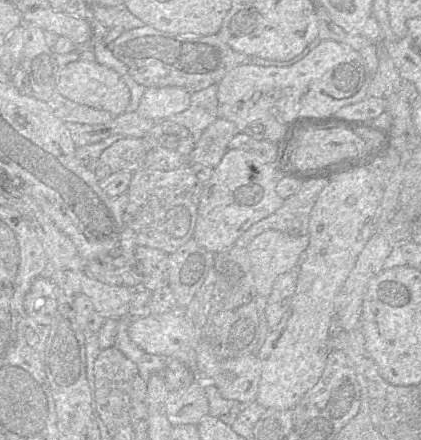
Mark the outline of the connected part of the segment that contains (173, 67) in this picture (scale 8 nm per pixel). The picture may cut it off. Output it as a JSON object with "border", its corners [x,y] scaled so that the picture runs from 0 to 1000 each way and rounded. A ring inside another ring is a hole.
{"border":[[[342,57],[297,68],[257,107],[302,150],[306,168],[323,189],[347,200],[418,195],[461,211],[506,191],[518,191],[542,164],[575,145],[689,150],[724,130],[760,95],[762,91],[753,84],[696,134],[653,139],[563,118],[532,95],[520,77],[492,82],[411,77]]]}

